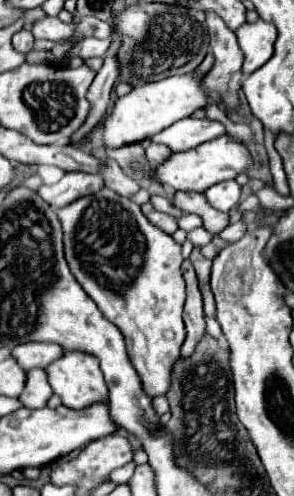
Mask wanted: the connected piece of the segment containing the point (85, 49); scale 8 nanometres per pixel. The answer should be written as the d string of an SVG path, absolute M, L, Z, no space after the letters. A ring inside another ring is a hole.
M85 38L85 40L81 40L79 44L75 44L75 46L67 52L67 58L75 58L75 56L79 56L79 58L87 60L87 58L93 58L93 56L105 56L109 44L111 44L109 40Z

